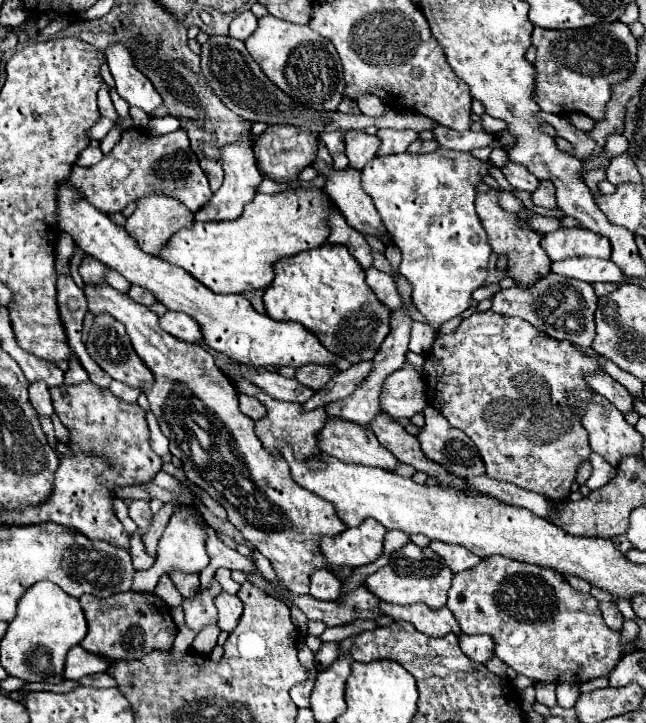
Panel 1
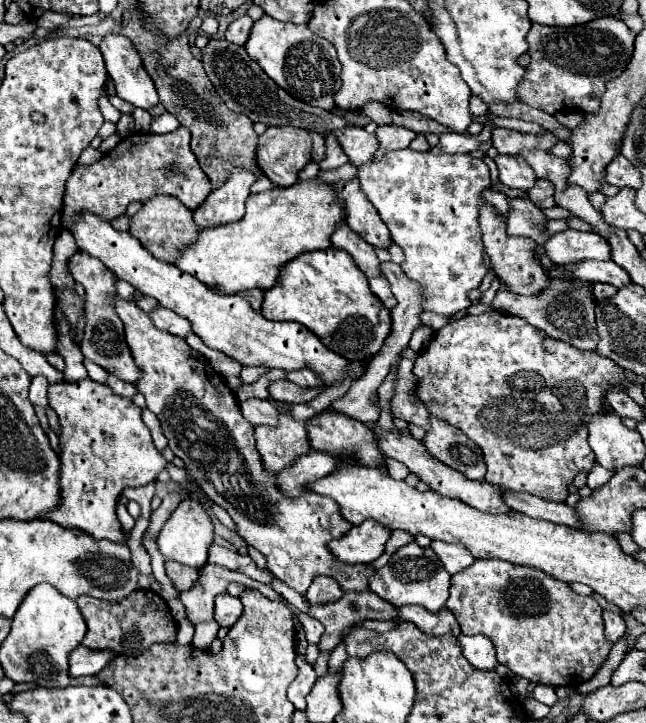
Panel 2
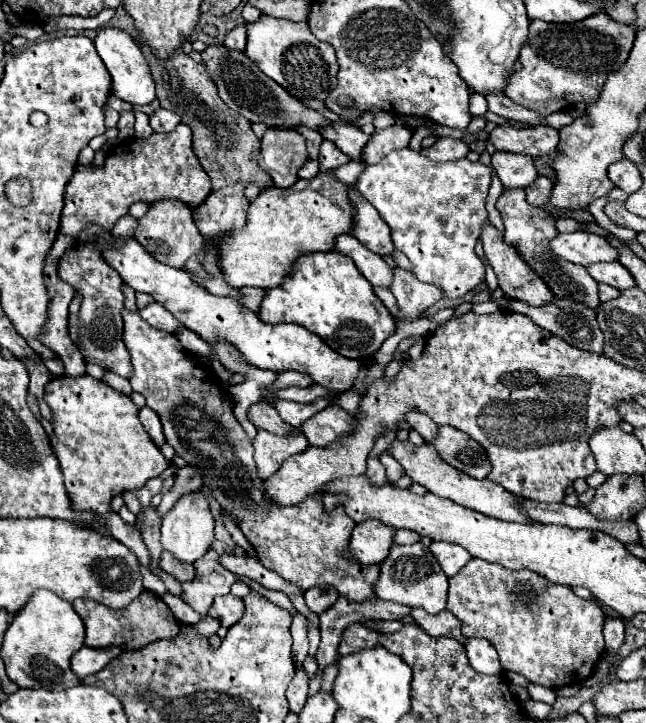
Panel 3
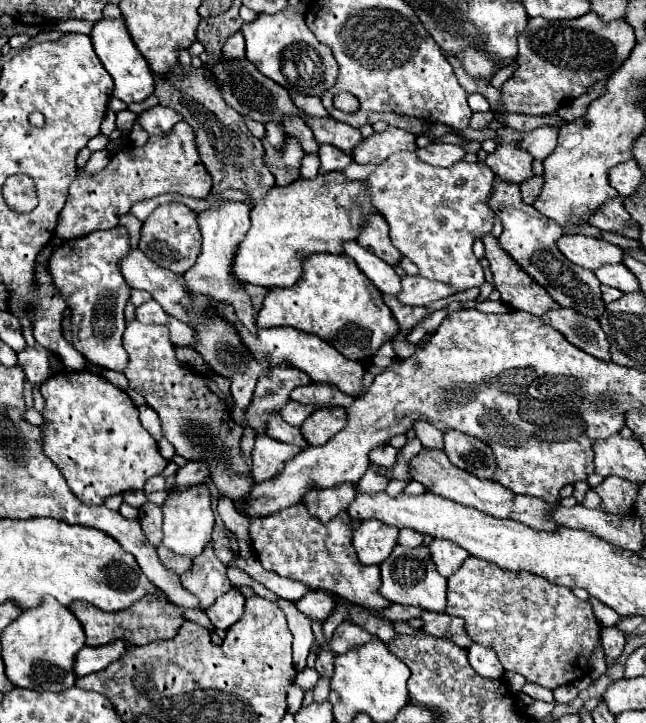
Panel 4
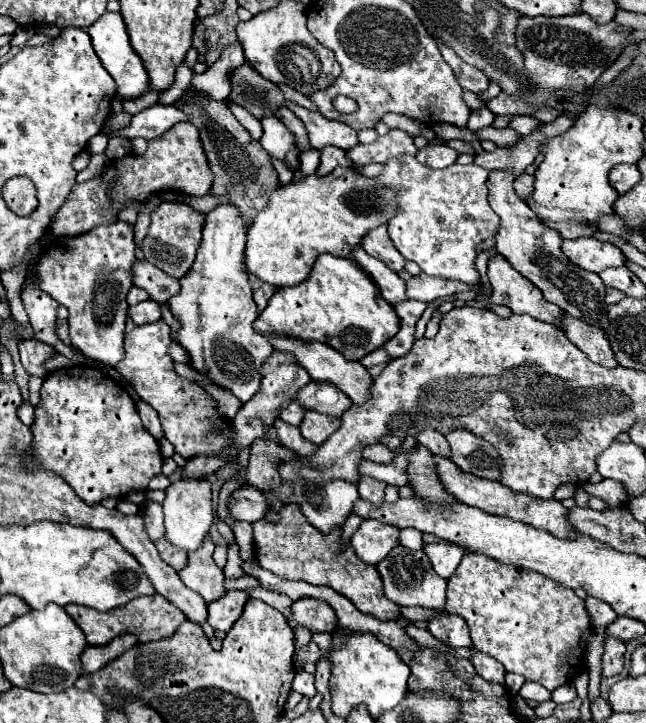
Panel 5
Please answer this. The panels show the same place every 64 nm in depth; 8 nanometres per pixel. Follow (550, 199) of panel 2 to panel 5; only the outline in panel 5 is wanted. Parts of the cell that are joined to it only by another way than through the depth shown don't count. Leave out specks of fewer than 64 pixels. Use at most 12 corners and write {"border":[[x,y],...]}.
{"border":[[518,176],[514,188],[522,200],[534,192],[534,176]]}

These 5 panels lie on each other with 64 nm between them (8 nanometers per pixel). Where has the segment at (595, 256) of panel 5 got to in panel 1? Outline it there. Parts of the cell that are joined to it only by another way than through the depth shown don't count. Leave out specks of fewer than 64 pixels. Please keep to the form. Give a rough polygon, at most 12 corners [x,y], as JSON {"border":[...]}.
{"border":[[576,228],[542,236],[552,262],[610,258],[610,240]]}

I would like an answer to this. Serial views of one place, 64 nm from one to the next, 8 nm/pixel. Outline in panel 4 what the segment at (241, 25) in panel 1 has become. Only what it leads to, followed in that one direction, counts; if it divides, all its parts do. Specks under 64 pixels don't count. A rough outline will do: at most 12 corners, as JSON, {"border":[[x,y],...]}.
{"border":[[236,32],[226,40],[222,54],[226,58],[244,56],[244,36]]}

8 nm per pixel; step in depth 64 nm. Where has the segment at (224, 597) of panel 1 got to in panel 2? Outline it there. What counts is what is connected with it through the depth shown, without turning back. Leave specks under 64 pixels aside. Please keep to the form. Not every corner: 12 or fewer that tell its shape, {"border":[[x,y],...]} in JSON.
{"border":[[216,596],[214,618],[222,628],[232,628],[242,614],[240,598]]}

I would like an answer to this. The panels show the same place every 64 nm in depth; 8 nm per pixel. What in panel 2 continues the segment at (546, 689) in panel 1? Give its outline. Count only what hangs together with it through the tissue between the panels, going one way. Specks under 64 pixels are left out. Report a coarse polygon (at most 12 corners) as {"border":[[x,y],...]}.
{"border":[[538,684],[532,696],[538,702],[552,706],[556,692],[552,686]]}

